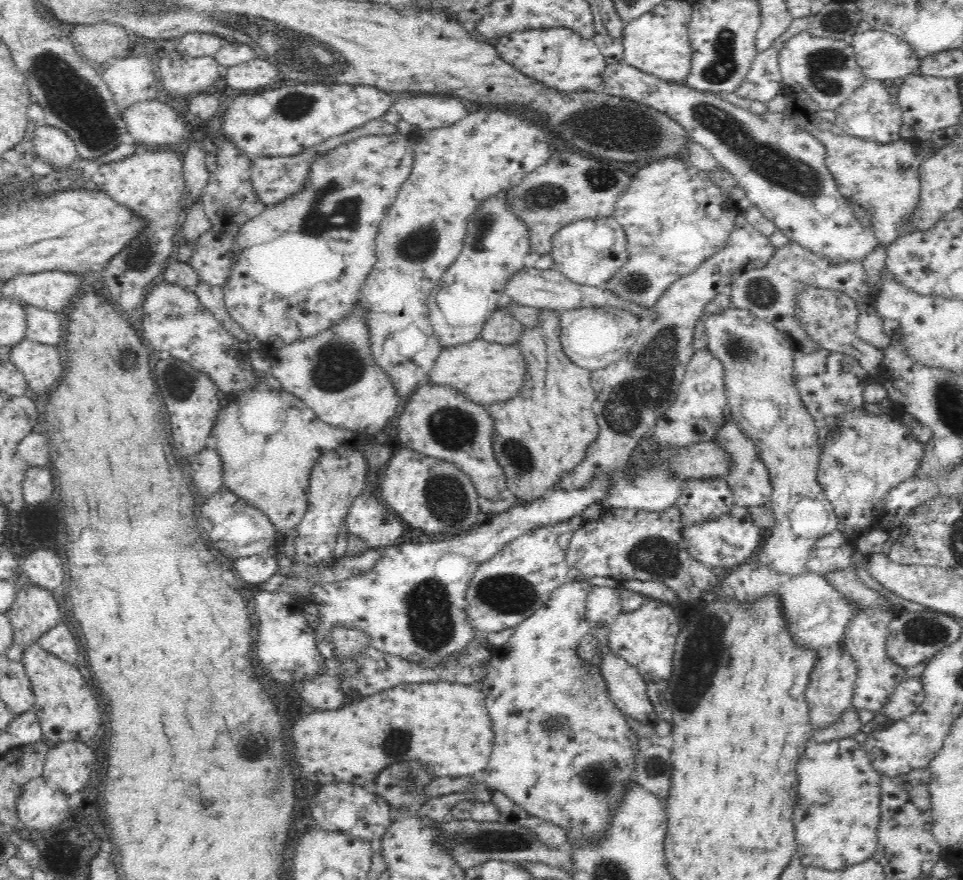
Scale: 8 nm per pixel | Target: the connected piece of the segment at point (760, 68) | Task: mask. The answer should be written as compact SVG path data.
M814 1L811 16L794 19L788 30L782 33L782 36L772 44L770 49L757 54L747 77L735 90L738 96L767 103L774 100L778 94L785 93L786 86L783 83L779 67L780 50L784 48L784 44L790 38L793 38L799 32L807 30L812 24L814 16L822 10L823 6L824 4Z

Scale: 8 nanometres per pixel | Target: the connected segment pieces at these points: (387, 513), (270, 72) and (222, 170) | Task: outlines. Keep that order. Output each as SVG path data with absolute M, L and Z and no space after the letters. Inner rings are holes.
M366 492L360 494L344 518L346 536L360 537L370 549L397 544L396 540L406 531L406 526L395 512L378 500Z
M254 58L248 62L227 68L227 86L236 90L258 90L276 84L283 79L277 66L267 60Z
M229 138L221 148L222 150L218 152L217 169L213 172L213 176L201 194L201 203L214 230L236 235L242 224L262 214L267 206L258 200L256 191L252 189L249 170L252 157L240 150Z

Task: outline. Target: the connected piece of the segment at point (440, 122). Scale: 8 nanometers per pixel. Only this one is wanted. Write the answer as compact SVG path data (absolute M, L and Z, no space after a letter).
M406 96L406 98L396 98L392 110L401 120L412 126L418 126L419 131L431 131L456 124L458 120L468 116L470 108L468 104L456 98Z

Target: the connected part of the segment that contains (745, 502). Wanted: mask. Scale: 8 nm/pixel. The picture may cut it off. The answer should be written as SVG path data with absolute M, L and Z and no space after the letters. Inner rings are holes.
M728 415L726 424L720 428L714 442L731 457L731 472L725 480L732 490L735 504L746 509L752 508L752 506L769 505L772 501L773 487L768 468L760 460L760 450L756 448L755 442L748 438L748 435L737 425L733 417Z

